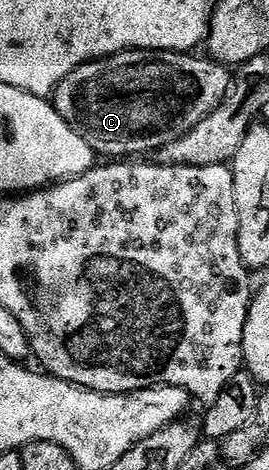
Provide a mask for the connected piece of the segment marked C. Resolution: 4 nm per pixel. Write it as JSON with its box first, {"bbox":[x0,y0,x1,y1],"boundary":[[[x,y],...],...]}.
{"bbox":[51,49,231,159],"boundary":[[[124,49],[122,53],[112,53],[109,57],[100,57],[98,61],[88,61],[79,67],[75,67],[75,71],[71,71],[71,75],[67,75],[67,79],[63,79],[57,84],[57,90],[51,94],[51,103],[57,108],[61,118],[79,136],[87,139],[87,143],[92,147],[94,154],[101,156],[102,153],[105,156],[102,158],[105,159],[125,159],[130,155],[149,155],[163,148],[167,143],[187,135],[187,131],[191,131],[191,127],[195,127],[195,123],[207,119],[207,115],[211,115],[211,111],[215,111],[215,107],[219,107],[221,100],[229,94],[231,88],[230,70],[226,66],[220,65],[218,61],[206,59],[204,56],[202,56],[203,58],[193,56],[197,55],[192,52],[172,53],[171,51],[159,51],[158,49]]]}

